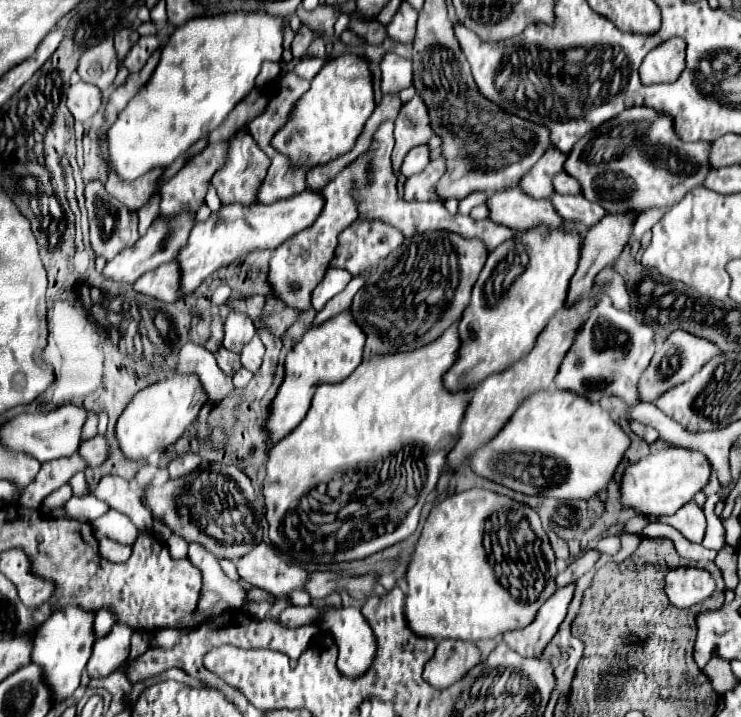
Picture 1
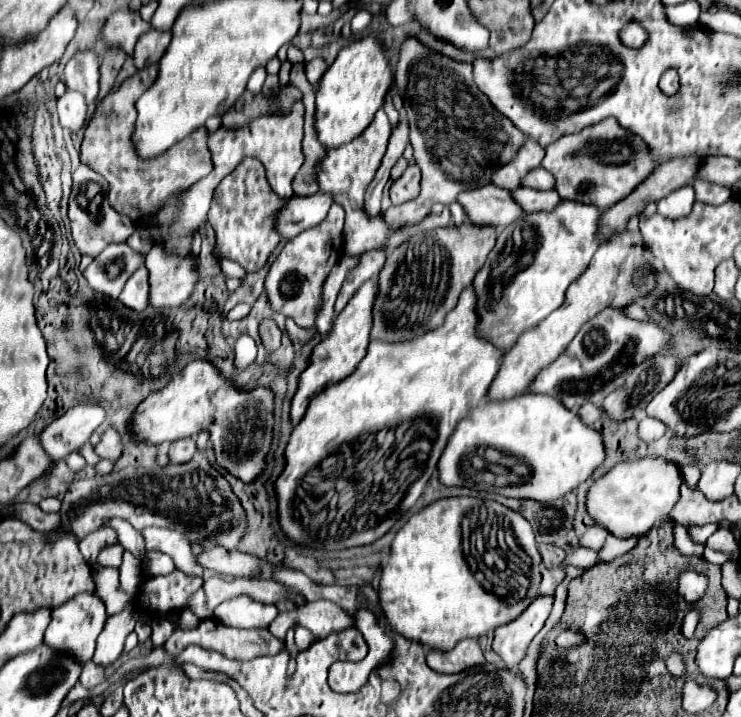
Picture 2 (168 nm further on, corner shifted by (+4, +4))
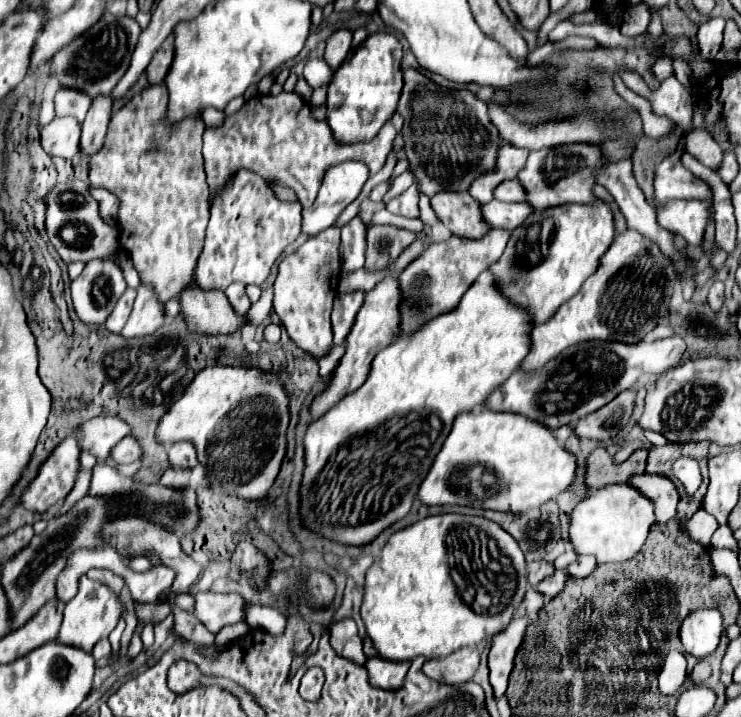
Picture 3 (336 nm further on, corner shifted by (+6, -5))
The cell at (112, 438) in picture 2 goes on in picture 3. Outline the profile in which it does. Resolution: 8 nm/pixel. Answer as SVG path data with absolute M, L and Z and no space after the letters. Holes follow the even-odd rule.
M125 436L119 444L113 446L109 460L113 464L129 464L129 462L135 462L139 456L141 456L139 444L133 440L133 436Z

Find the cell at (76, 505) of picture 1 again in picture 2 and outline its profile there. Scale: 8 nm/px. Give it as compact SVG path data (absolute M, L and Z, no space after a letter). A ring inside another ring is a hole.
M113 519L109 523L109 527L113 527L119 533L119 541L121 541L125 551L133 553L137 559L145 557L145 541L143 541L143 535L139 531L129 527L129 523L123 519Z

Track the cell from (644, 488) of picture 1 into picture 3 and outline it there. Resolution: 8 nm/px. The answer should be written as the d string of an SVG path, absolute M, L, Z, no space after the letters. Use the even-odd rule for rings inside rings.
M609 484L581 500L573 514L569 536L577 554L593 554L599 564L623 562L633 558L647 540L649 526L655 522L655 504L631 484Z

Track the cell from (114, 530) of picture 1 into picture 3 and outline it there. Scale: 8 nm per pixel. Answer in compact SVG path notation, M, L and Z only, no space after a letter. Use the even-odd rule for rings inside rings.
M163 600L163 602L147 602L147 604L133 602L133 604L135 604L137 618L147 620L147 622L153 622L153 624L161 622L171 612L171 606L169 606L167 600Z

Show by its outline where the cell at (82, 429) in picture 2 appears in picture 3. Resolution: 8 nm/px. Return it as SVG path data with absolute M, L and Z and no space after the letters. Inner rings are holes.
M97 416L75 428L75 438L81 452L89 452L97 462L105 462L113 444L131 432L129 424L115 416Z

